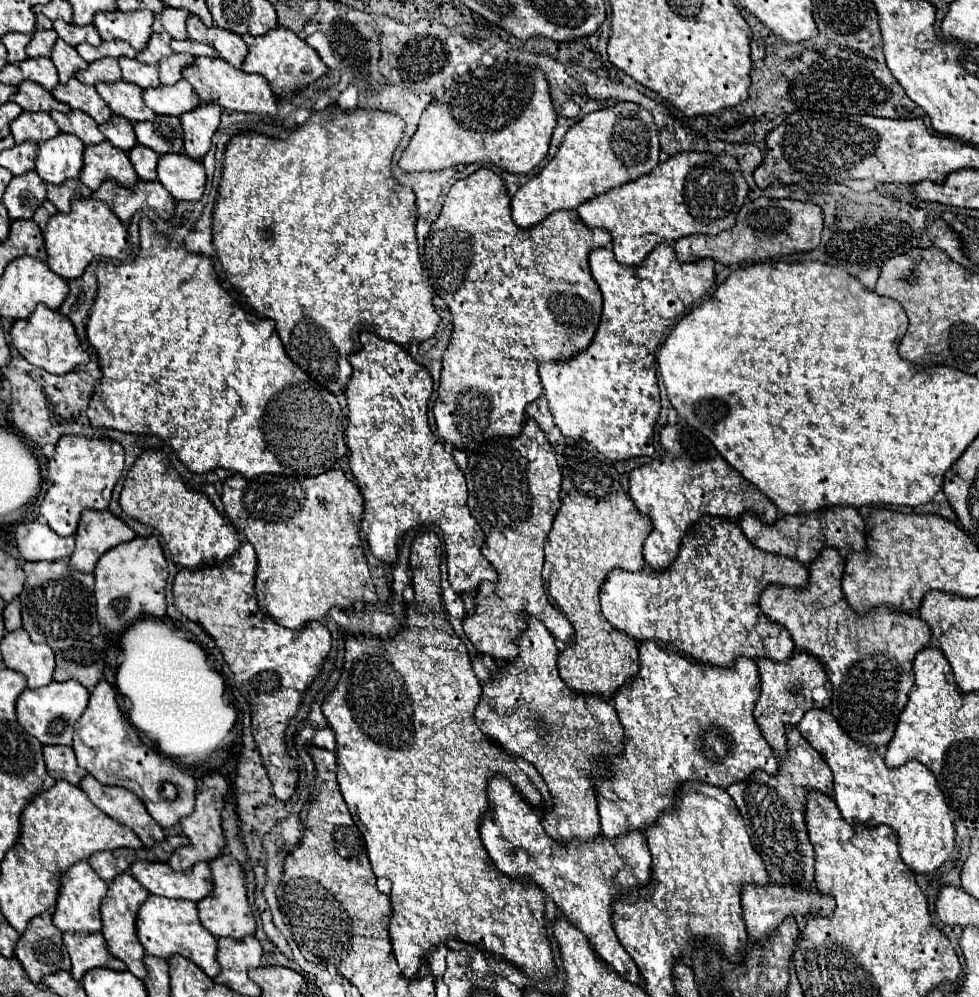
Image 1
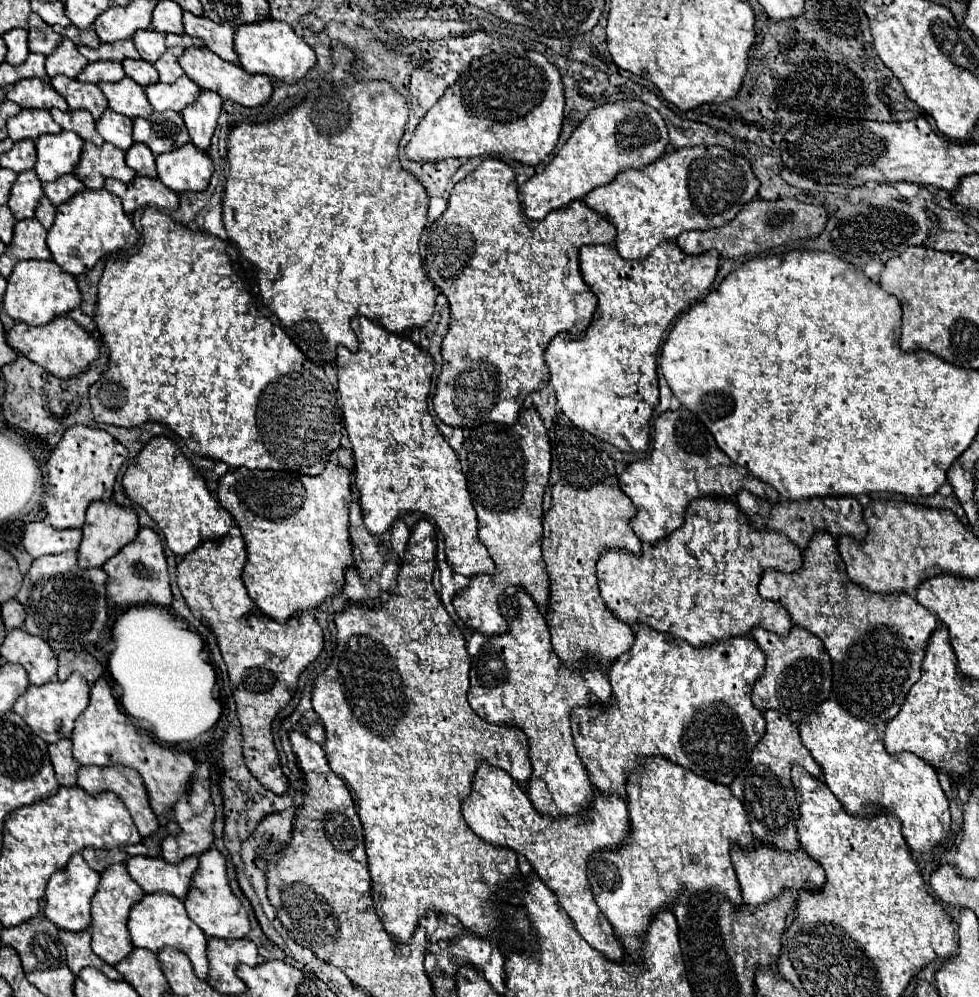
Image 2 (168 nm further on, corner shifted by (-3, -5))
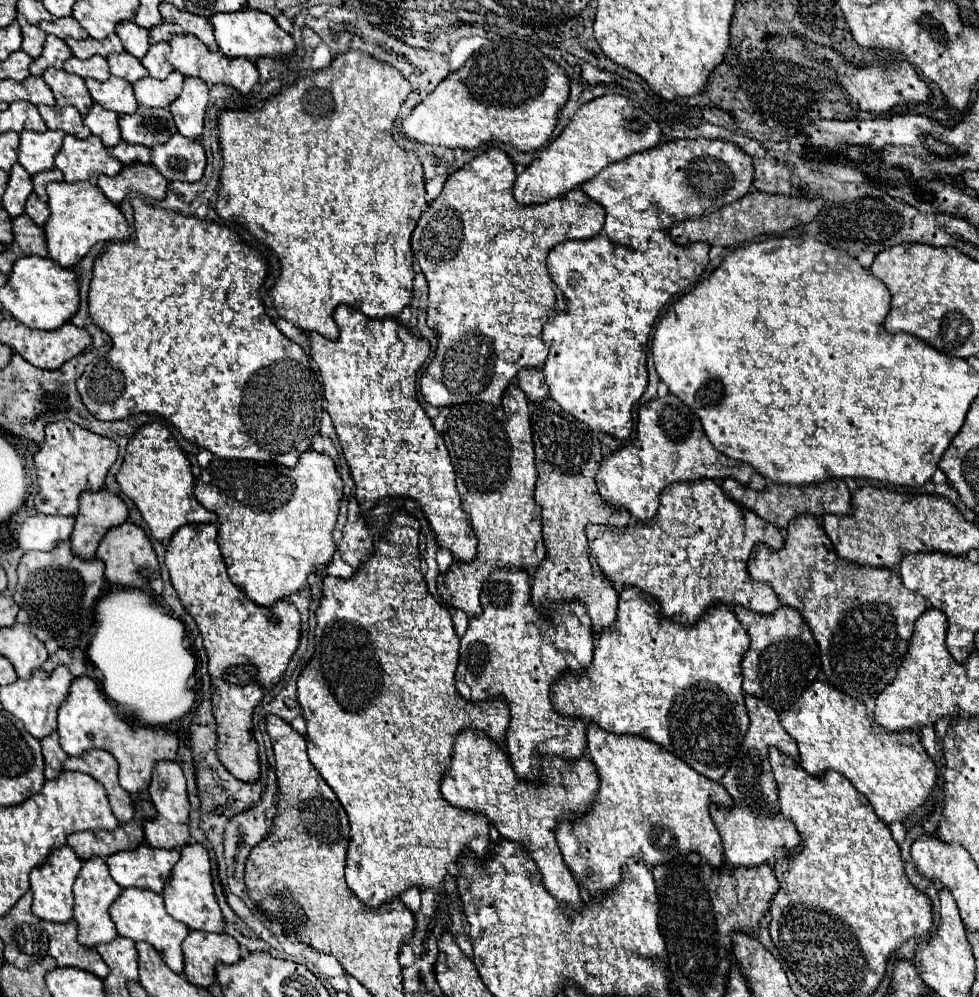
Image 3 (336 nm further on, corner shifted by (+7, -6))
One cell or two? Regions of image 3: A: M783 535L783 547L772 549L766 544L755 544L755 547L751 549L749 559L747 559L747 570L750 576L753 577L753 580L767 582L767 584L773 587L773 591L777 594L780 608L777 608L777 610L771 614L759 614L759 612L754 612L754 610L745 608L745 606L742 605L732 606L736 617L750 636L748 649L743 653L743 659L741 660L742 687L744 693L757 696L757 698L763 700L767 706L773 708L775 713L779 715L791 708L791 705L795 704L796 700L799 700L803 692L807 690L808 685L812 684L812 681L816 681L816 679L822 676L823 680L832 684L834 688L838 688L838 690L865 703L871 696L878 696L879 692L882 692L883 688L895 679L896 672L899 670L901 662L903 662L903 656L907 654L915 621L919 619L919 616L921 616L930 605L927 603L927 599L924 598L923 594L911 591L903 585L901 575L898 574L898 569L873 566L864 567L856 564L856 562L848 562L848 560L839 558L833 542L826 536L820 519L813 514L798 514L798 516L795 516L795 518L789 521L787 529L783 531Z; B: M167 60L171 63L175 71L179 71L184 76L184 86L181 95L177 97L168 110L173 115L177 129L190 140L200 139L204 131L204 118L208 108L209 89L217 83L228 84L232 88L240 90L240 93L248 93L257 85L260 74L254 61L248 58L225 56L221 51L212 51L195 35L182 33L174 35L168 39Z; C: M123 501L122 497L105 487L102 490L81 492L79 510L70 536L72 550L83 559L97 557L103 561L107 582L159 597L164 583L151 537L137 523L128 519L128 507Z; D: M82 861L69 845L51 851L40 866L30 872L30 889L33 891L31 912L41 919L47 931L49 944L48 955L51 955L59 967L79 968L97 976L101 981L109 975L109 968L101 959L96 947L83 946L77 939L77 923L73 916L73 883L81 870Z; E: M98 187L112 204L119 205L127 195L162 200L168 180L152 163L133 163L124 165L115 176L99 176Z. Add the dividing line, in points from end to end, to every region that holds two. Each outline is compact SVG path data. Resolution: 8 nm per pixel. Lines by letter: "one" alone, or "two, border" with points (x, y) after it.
A: two, border (780, 605), (788, 605), (796, 610), (807, 624), (818, 645), (821, 675)
B: two, border (184, 77), (189, 75), (199, 77), (210, 86)
C: two, border (127, 520), (112, 527), (100, 539), (96, 547), (96, 556)
D: two, border (71, 918), (62, 922), (42, 921)
E: one

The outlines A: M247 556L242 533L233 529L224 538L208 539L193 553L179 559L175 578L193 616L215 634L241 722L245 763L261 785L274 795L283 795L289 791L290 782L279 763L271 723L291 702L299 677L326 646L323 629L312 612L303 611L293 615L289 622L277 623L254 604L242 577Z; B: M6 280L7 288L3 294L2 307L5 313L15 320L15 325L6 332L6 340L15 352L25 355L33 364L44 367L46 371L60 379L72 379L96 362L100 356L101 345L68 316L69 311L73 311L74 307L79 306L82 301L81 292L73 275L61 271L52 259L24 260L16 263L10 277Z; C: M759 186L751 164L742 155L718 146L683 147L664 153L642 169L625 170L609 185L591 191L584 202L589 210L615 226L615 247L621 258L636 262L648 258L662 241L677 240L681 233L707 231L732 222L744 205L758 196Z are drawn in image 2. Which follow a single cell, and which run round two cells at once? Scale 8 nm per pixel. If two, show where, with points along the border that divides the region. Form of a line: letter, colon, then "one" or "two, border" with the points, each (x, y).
A: one
B: two, border (67, 316), (57, 316), (40, 325), (31, 325), (22, 321), (15, 322)
C: one

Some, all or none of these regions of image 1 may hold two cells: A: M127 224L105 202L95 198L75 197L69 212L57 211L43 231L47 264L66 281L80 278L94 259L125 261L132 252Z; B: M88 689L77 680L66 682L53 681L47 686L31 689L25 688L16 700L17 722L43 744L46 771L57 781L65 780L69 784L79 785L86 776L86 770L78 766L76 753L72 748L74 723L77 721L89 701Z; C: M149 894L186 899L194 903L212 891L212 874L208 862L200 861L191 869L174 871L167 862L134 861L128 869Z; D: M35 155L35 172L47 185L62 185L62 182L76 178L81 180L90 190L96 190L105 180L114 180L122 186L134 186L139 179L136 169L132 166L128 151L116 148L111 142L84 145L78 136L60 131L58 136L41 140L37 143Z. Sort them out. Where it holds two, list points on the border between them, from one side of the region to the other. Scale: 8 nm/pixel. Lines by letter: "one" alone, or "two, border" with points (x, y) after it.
A: one
B: two, border (43, 745), (57, 744), (70, 745)
C: one
D: two, border (85, 145), (82, 156), (83, 164), (78, 175), (79, 178)

